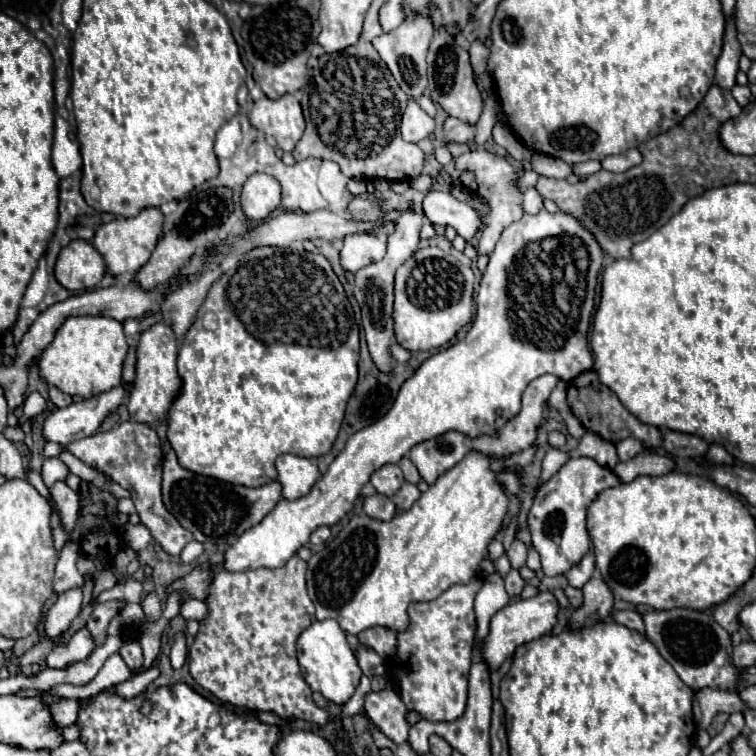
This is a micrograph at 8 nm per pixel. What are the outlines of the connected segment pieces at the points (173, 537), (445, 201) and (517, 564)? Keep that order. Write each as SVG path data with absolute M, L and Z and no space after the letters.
M126 421L110 431L74 441L72 445L66 445L66 449L72 451L86 465L108 473L112 481L116 481L118 485L130 491L136 511L142 519L142 525L150 529L154 539L162 545L162 549L168 555L180 555L184 545L192 541L192 533L184 529L162 503L162 449L160 449L160 439L150 425L138 421Z
M428 191L424 197L424 215L434 225L454 227L466 243L470 243L484 227L480 211L464 201L458 201L450 191Z
M514 537L514 541L512 541L510 549L506 551L506 555L508 555L510 563L512 563L512 569L520 569L520 567L524 567L524 565L526 565L526 553L528 553L526 545L524 545L520 539L516 539L516 537Z

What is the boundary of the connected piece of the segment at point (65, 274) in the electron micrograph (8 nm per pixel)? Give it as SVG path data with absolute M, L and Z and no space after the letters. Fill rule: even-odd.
M86 241L68 243L54 265L56 281L68 291L88 291L96 287L104 275L104 259Z

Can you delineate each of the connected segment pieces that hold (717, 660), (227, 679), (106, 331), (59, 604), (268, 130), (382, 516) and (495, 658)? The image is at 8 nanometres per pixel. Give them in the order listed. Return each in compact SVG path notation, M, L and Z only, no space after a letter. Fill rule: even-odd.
M670 609L644 613L644 625L648 639L658 647L660 655L676 669L680 679L692 689L718 687L734 691L738 683L738 669L732 665L730 635L714 621L706 611L694 609Z
M296 555L280 569L220 573L220 577L212 581L212 597L208 597L206 601L210 615L206 621L200 623L200 633L196 635L188 651L190 675L202 689L216 695L222 703L230 703L240 709L274 711L280 717L306 719L318 725L326 725L340 713L340 707L336 703L328 703L328 707L324 709L314 703L312 689L306 685L298 665L296 641L300 633L316 621L314 605L304 585L304 571L306 571L306 563Z
M70 317L38 361L38 373L48 383L68 395L94 397L110 391L122 381L122 363L128 353L122 323L108 317Z
M70 589L52 603L48 613L44 615L44 637L46 639L56 639L60 637L70 623L78 617L80 613L80 603L82 603L82 591L80 589Z
M292 95L278 99L262 97L254 103L248 119L254 129L276 139L282 151L292 151L304 133L304 117L300 103Z
M376 493L364 499L364 513L378 521L390 521L396 515L396 505L388 497Z
M544 591L538 593L530 599L518 599L516 603L508 603L504 609L500 609L490 623L490 633L482 645L484 651L484 659L488 663L490 669L498 669L502 665L502 661L520 645L534 641L536 637L544 637L548 633L552 633L554 625L558 623L558 615L560 615L562 607L558 605L558 599L554 597L554 593Z

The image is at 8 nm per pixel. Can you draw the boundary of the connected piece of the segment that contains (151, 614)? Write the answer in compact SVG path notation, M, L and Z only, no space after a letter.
M150 591L150 593L144 597L142 609L144 609L148 621L156 621L156 619L162 615L162 605L160 605L160 601L158 601L158 597L156 597L154 591Z

